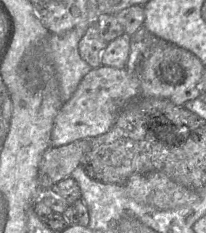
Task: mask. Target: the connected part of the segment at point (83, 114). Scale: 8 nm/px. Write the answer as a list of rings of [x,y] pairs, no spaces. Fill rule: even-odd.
[[[92,68],[80,81],[69,100],[63,103],[51,132],[51,146],[60,147],[80,139],[92,139],[108,132],[120,111],[133,99],[143,96],[139,82],[123,68]]]

